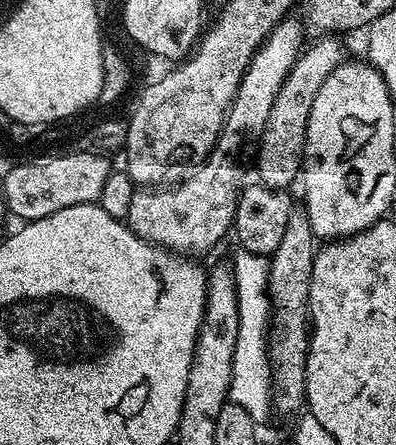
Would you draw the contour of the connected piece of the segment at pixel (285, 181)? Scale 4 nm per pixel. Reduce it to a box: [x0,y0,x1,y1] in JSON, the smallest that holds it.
[257,37,344,191]

